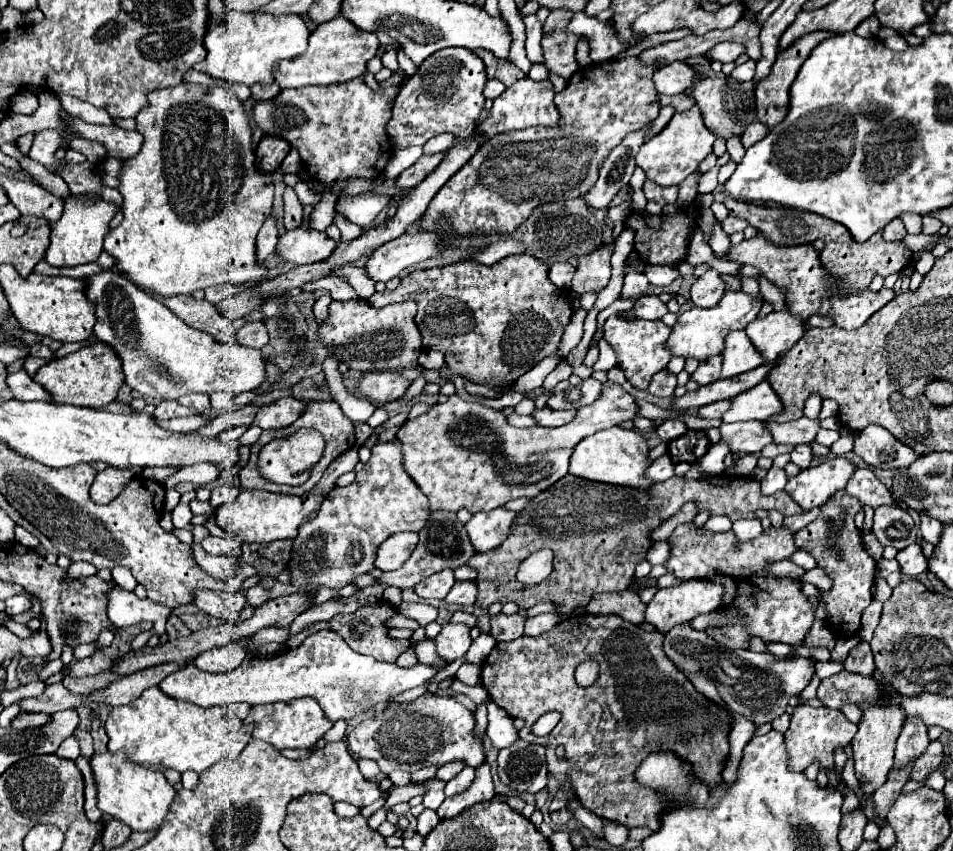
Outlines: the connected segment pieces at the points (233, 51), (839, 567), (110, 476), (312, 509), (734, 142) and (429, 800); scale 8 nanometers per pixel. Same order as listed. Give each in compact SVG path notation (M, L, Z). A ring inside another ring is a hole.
M229 11L225 15L211 13L207 21L207 33L203 39L203 47L207 49L207 57L201 63L195 63L193 69L207 73L217 79L225 79L231 83L245 83L247 87L253 83L273 83L271 67L281 59L291 59L301 55L307 49L309 29L305 19L297 13L271 15L261 11Z
M837 491L835 499L823 507L821 515L793 535L795 545L807 551L817 561L817 567L821 567L833 581L833 587L829 591L819 591L819 599L825 601L825 613L827 613L825 621L831 623L831 627L841 637L849 637L859 631L861 613L873 601L871 587L875 583L875 559L865 551L863 541L859 537L859 529L853 523L853 517L859 509L861 503L855 497ZM839 549L845 555L837 557Z
M105 467L93 487L91 487L91 497L93 501L98 505L104 505L115 499L115 495L119 495L119 491L123 489L123 485L135 477L135 475L141 474L140 468L132 469L111 469L111 467Z
M353 447L353 449L347 449L347 453L343 453L343 457L337 457L325 469L325 473L323 473L321 481L315 485L315 489L311 489L309 493L305 493L301 497L241 489L235 503L221 505L219 511L215 511L215 521L227 533L231 533L235 539L247 541L247 543L269 543L269 541L277 541L277 539L293 539L297 535L299 525L315 517L315 513L317 513L319 505L321 505L321 499L335 487L337 477L355 469L355 465L359 463L357 451L359 451L359 447Z
M732 136L726 142L727 151L730 155L730 160L739 164L743 159L746 149L741 144L740 136Z
M431 777L431 779L425 779L425 781L417 783L417 785L425 787L425 793L421 795L423 797L423 807L437 809L443 803L443 799L445 799L445 793L443 793L445 781L441 781L437 777Z

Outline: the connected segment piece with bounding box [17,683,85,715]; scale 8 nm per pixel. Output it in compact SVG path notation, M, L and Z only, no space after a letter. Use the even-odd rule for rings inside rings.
M53 683L53 685L47 685L43 695L33 697L33 699L19 699L17 705L21 707L21 713L49 713L49 715L53 715L57 711L85 705L85 699L71 695L63 683Z

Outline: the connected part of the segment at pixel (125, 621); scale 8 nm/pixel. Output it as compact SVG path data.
M97 571L97 577L111 585L107 591L107 617L113 627L127 627L139 621L151 621L155 625L155 635L165 633L165 623L171 613L169 607L161 607L149 599L137 599L133 593L123 591L111 577L111 571Z

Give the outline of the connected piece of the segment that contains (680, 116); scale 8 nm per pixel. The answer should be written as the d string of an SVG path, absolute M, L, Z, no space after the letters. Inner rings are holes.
M695 105L689 111L675 113L671 117L671 121L667 123L667 127L639 149L637 167L641 167L647 175L647 179L657 185L663 185L663 187L679 185L711 153L713 141L715 141L715 135L711 133L711 129L705 127L703 115L701 115L699 107Z

